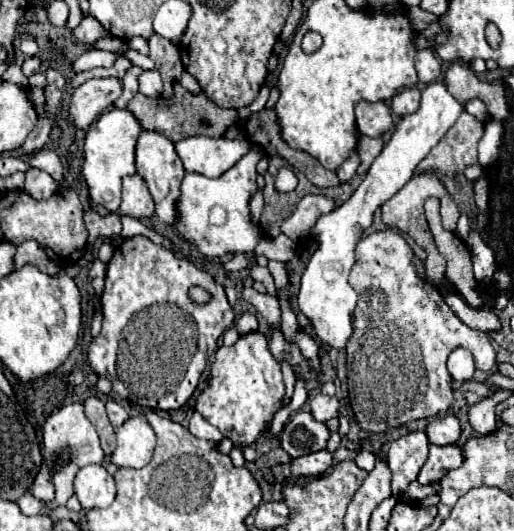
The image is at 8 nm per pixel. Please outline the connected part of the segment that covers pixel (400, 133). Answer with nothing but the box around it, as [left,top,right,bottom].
[298,81,462,349]

